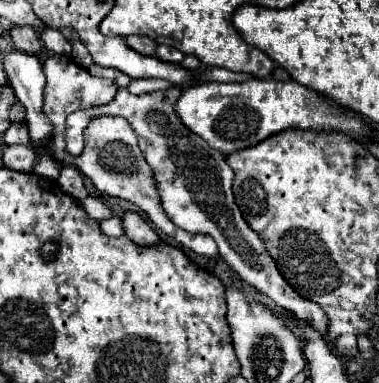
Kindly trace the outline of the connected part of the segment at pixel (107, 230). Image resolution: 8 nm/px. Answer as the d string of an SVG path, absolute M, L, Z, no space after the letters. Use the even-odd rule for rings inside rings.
M115 216L115 218L107 218L107 220L101 220L99 222L99 228L105 236L123 236L123 230L121 230L121 220Z

